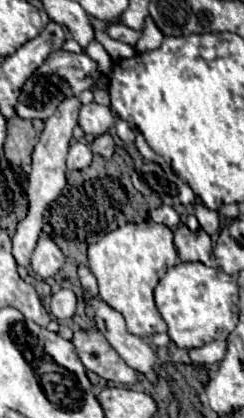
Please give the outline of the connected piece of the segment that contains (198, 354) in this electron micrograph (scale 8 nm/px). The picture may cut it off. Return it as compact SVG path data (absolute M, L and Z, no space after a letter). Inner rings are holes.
M215 340L201 348L191 349L189 356L194 364L217 364L225 358L225 352L227 352L227 340Z

